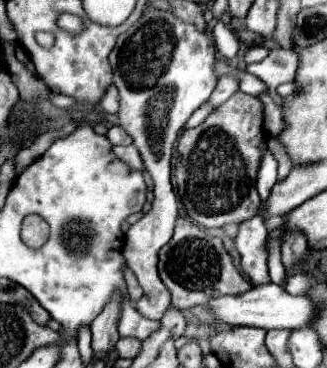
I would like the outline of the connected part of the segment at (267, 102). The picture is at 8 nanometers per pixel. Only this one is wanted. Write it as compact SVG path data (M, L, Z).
M262 93L258 95L258 99L262 101L264 105L264 129L270 137L276 137L282 129L284 129L284 121L282 121L282 109L280 105L268 95L268 93Z

